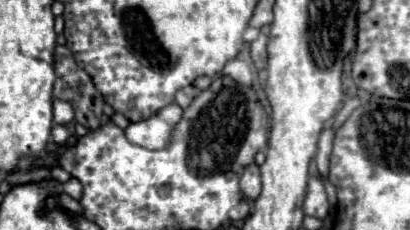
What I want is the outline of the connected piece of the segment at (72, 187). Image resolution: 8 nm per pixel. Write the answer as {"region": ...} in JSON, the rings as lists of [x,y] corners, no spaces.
{"region":[[[71,178],[67,184],[63,184],[63,192],[79,202],[81,194],[83,194],[83,186],[81,186],[81,182],[77,178]]]}

